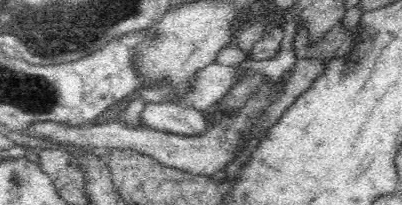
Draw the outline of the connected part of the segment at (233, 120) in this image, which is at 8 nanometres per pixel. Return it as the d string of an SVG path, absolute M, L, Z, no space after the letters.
M262 86L242 110L236 113L225 114L217 124L209 125L206 132L198 136L184 136L178 134L165 133L150 128L129 128L118 120L111 123L94 125L92 123L83 125L70 125L54 121L40 121L29 124L27 132L31 136L39 138L49 138L59 144L77 146L97 146L109 149L132 149L152 156L159 164L170 166L183 172L190 172L196 176L212 176L222 168L232 162L234 154L238 150L242 134L249 131L258 124L258 118L262 112L273 102L275 102L277 92Z

